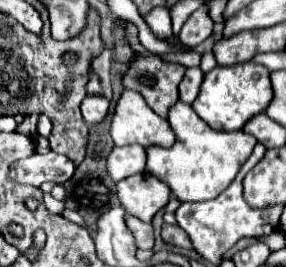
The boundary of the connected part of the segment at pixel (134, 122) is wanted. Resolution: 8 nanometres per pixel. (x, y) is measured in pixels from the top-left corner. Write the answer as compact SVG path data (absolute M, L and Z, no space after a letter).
M125 89L115 107L115 115L111 121L111 137L115 145L139 143L143 147L171 147L175 143L175 133L169 121L153 113L145 99L139 95L139 91L133 89Z

